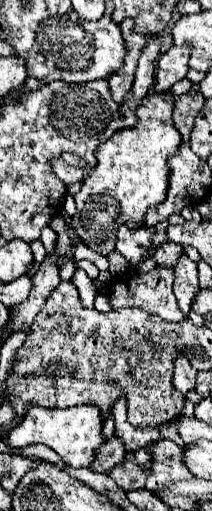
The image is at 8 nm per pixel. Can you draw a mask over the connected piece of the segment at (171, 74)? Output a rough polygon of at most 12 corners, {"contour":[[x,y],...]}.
{"contour":[[171,46],[157,62],[155,90],[187,76],[191,46]]}

